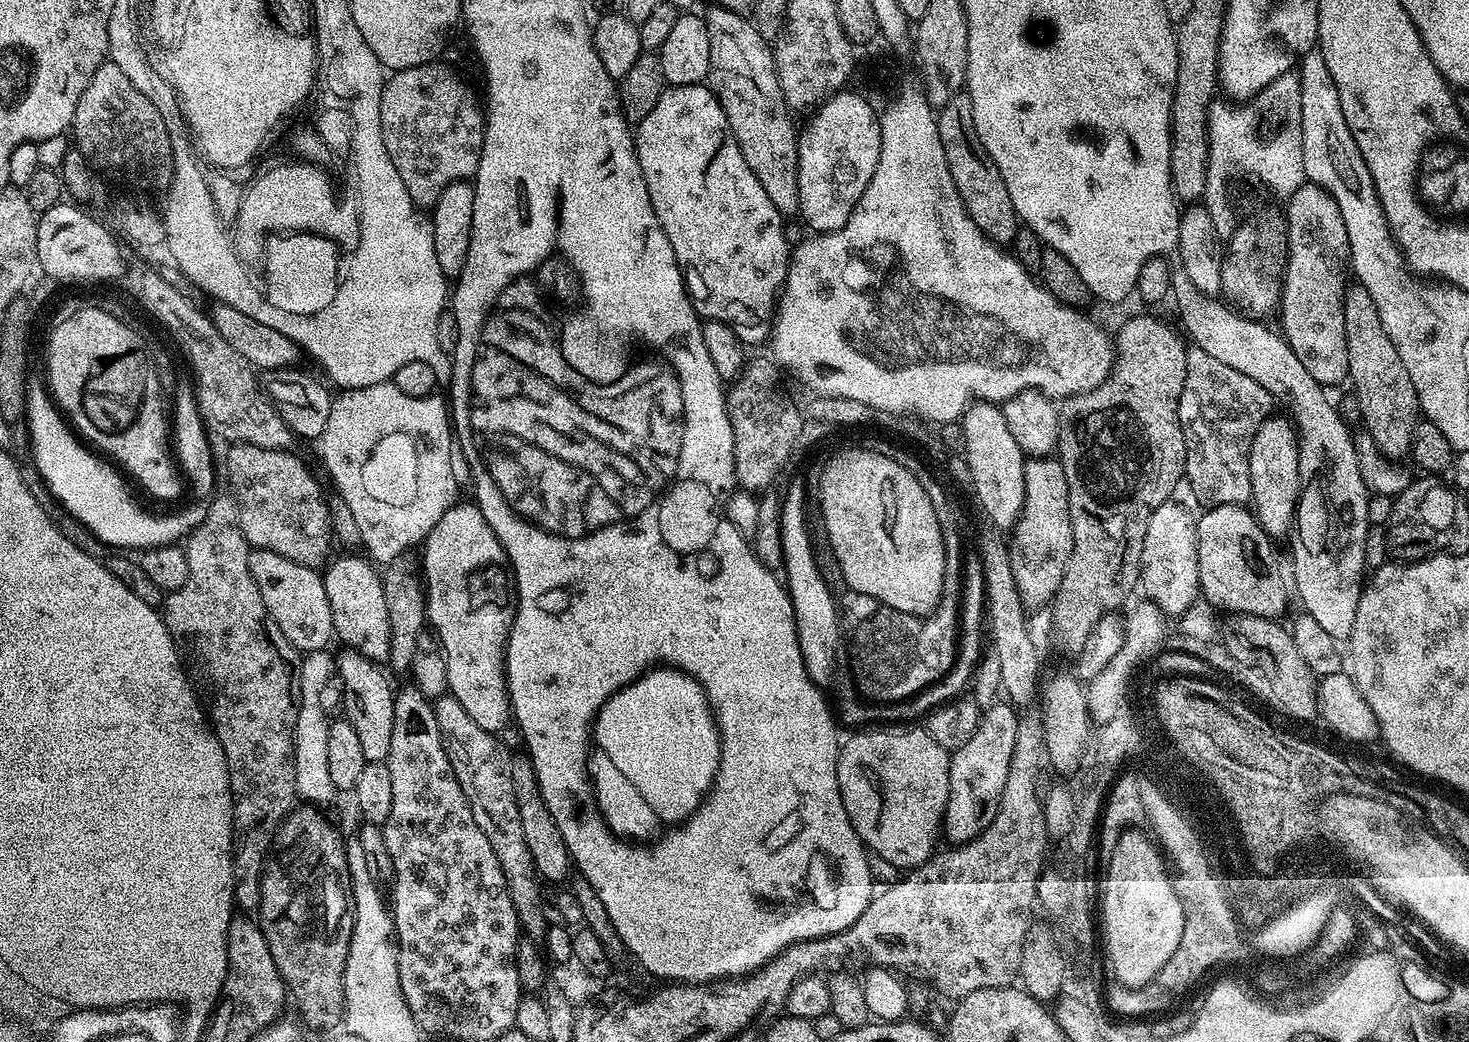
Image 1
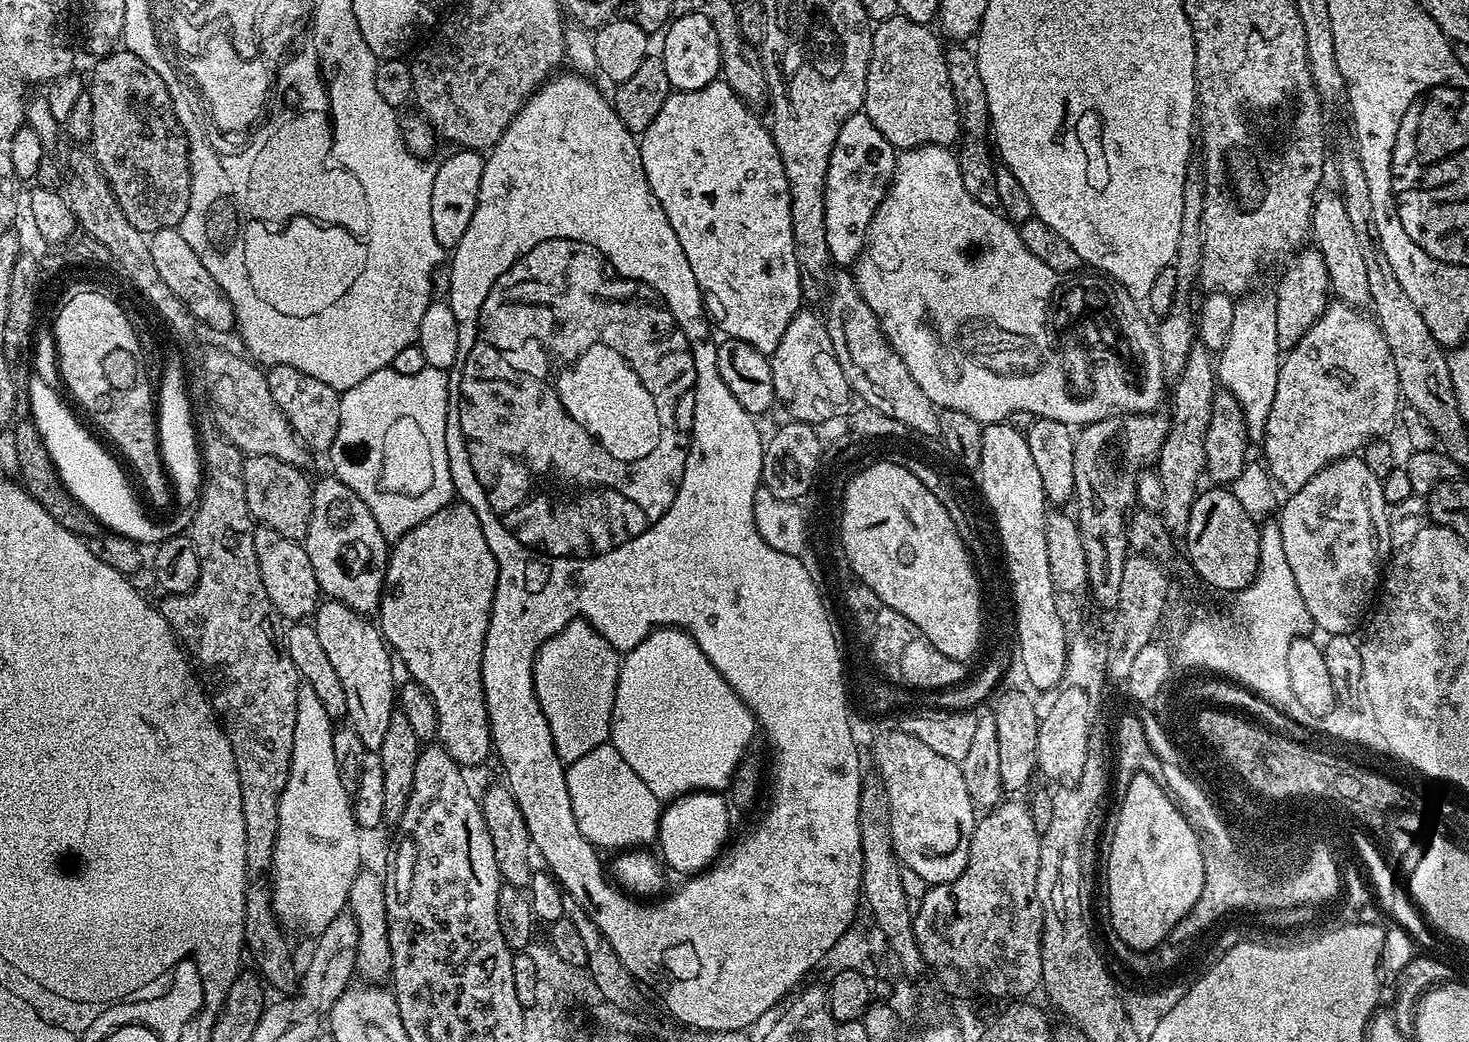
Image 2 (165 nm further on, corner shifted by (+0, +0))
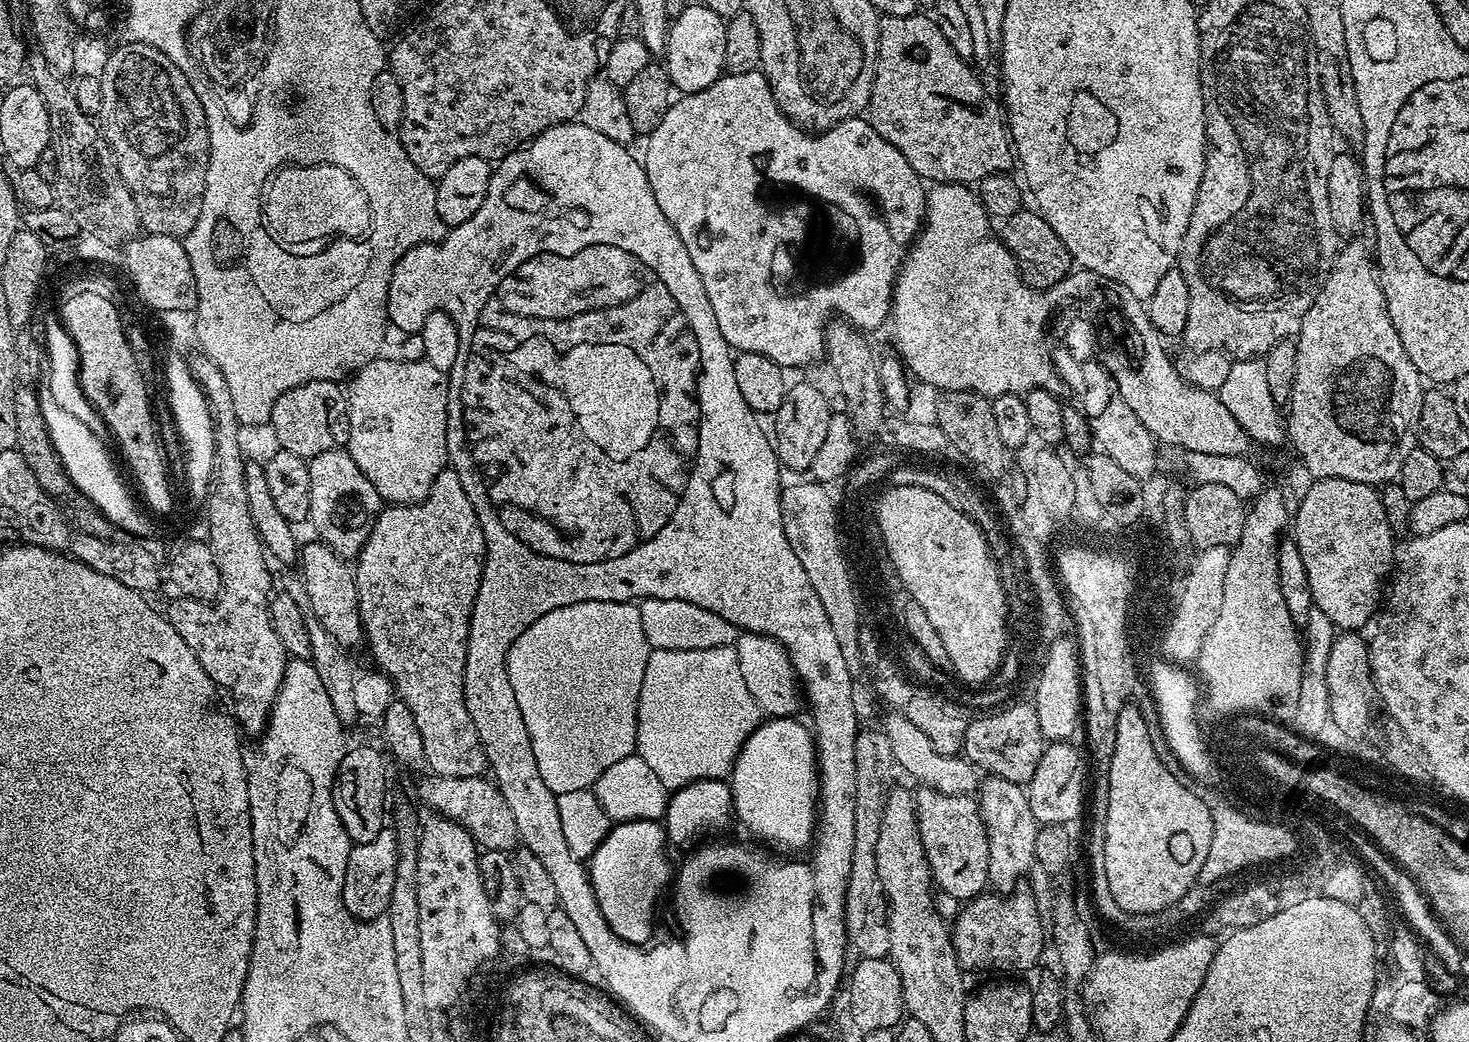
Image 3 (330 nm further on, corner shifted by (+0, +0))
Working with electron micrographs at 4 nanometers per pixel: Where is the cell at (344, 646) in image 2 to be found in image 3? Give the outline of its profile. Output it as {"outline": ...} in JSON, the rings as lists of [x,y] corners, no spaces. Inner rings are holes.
{"outline":[[[313,542],[299,549],[298,569],[300,576],[304,579],[304,592],[308,595],[307,607],[310,612],[318,618],[318,622],[338,641],[342,647],[352,650],[356,643],[365,639],[364,626],[360,622],[360,603],[358,602],[358,586],[356,585],[356,573],[353,565],[343,556],[339,556],[334,550],[330,550],[325,544]]]}

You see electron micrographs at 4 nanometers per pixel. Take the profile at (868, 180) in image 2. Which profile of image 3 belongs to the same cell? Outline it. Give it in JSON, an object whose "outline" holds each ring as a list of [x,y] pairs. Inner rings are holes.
{"outline":[[[757,70],[746,74],[724,74],[706,86],[706,90],[681,95],[666,110],[666,118],[658,122],[658,126],[647,136],[645,144],[648,145],[644,148],[642,163],[650,190],[654,190],[654,198],[658,198],[658,206],[662,206],[662,214],[666,214],[670,226],[678,230],[678,238],[682,238],[682,246],[686,246],[690,262],[694,262],[694,270],[698,270],[698,278],[702,278],[702,286],[706,286],[706,298],[710,298],[714,318],[718,318],[718,330],[722,330],[729,348],[766,354],[766,358],[781,368],[791,370],[803,364],[812,364],[825,355],[824,328],[833,314],[844,314],[849,307],[847,319],[860,330],[880,328],[884,320],[886,324],[892,311],[896,277],[900,274],[906,249],[922,228],[926,211],[926,184],[912,169],[910,162],[902,158],[898,149],[890,146],[890,142],[883,140],[873,130],[867,119],[843,120],[832,128],[813,134],[781,112],[768,79]]]}

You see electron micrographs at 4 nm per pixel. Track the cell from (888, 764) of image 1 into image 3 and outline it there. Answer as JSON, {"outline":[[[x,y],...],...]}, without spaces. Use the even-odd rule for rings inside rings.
{"outline":[[[921,787],[919,791],[915,793],[918,830],[922,838],[922,846],[926,850],[928,868],[932,872],[935,887],[946,894],[952,894],[961,902],[972,900],[989,887],[990,842],[984,819],[980,816],[980,805],[971,795],[951,796],[925,787]]]}

